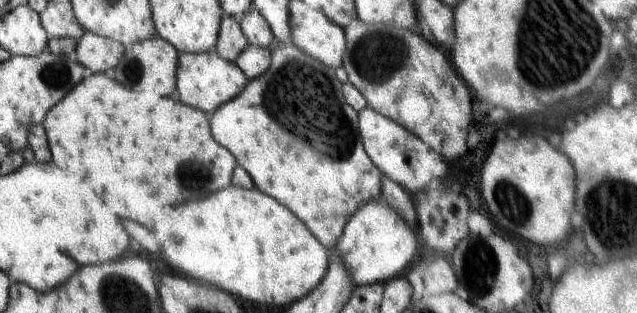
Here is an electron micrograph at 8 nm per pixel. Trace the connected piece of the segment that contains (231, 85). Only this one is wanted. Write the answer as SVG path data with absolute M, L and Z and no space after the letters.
M215 49L201 54L178 53L175 96L183 104L210 115L214 110L245 90L248 81L245 73L236 63L221 58Z

